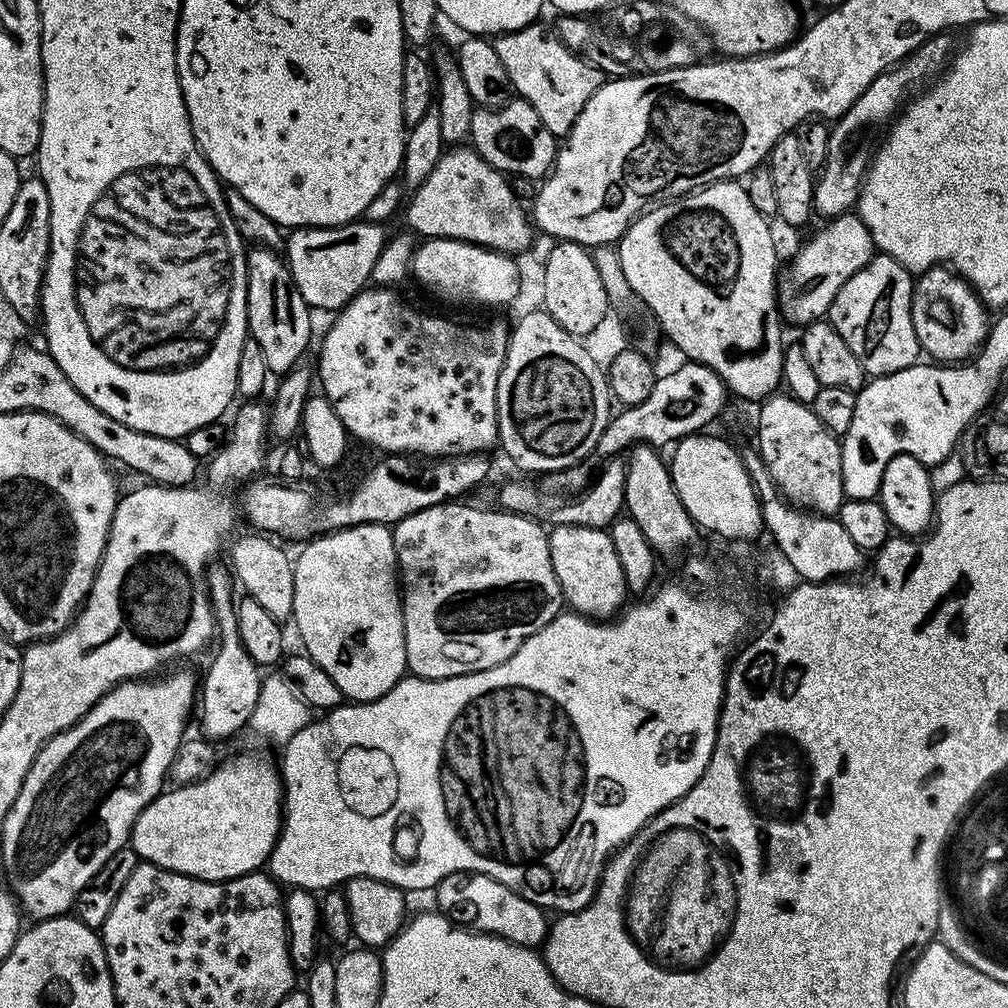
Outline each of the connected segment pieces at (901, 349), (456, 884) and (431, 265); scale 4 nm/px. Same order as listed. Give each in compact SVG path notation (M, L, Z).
M873 255L872 261L834 298L826 320L838 330L842 342L850 346L854 358L864 368L869 377L894 374L898 370L906 370L917 363L922 349L915 336L914 322L911 321L913 273L903 268L893 256Z
M455 872L442 878L434 889L435 907L439 915L447 916L453 924L461 925L474 932L485 932L487 936L497 936L523 948L539 949L548 937L550 920L545 909L534 902L522 898L510 886L502 886L494 878L481 872Z
M428 238L413 254L411 275L440 300L461 300L464 304L485 304L496 308L508 304L520 292L520 268L511 255L479 248L465 240Z

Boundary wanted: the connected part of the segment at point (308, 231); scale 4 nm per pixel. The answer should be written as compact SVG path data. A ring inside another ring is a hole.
M361 218L336 228L294 228L287 233L286 263L298 286L298 294L302 294L309 308L339 310L365 291L374 264L390 239L390 232L386 229L384 224L373 224L371 220Z

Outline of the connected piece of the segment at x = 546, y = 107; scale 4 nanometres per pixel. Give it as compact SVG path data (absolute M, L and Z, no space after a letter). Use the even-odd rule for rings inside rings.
M540 22L527 24L517 32L497 35L494 43L498 58L502 58L502 66L506 66L506 74L510 74L515 95L538 110L542 122L557 138L567 137L570 127L568 100L589 100L603 86L605 73L577 58L555 34L550 34L549 29L547 32Z

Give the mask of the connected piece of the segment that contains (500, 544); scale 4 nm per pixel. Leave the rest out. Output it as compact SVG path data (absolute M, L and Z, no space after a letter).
M449 502L447 504L439 504L438 506L430 506L426 510L418 510L418 514L410 514L410 518L402 518L392 528L392 541L394 542L396 562L398 565L398 583L402 589L402 603L404 605L404 637L406 638L407 671L411 673L411 675L418 677L420 680L445 680L446 678L454 678L455 676L465 676L466 674L481 672L482 670L490 670L494 666L506 662L506 658L513 656L513 654L522 646L522 642L526 642L526 638L530 638L538 630L542 630L547 626L556 616L561 615L562 609L565 607L564 595L560 593L558 578L554 574L554 566L550 562L550 542L548 541L548 532L543 523L541 523L542 525L539 524L541 522L539 519L530 516L519 516L517 512L506 512L503 510L491 512L488 508L471 508L468 504L460 503L464 502Z

